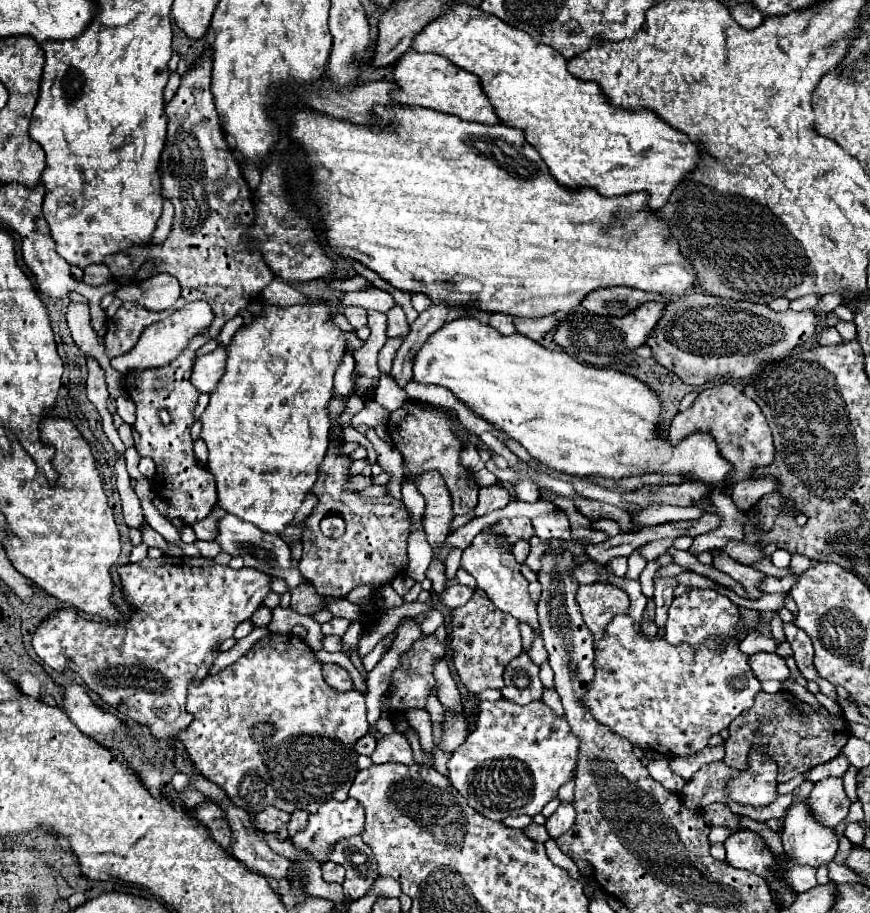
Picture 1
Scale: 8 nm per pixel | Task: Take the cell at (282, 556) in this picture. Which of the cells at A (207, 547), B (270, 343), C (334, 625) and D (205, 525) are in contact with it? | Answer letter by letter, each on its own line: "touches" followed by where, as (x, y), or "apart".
A: touches (218, 544)
B: touches (252, 524)
C: apart
D: touches (216, 529)

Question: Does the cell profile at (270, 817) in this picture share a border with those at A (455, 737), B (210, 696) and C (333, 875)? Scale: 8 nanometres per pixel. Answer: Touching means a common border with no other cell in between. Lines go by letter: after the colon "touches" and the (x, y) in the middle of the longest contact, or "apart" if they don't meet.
A: apart
B: touches (273, 807)
C: apart

